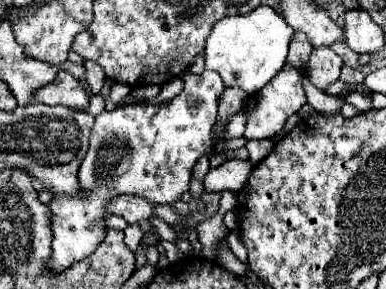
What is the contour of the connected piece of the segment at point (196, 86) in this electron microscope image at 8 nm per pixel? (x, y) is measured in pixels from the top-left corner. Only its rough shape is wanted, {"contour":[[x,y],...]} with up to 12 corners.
{"contour":[[216,72],[96,116],[82,194],[54,196],[60,272],[104,238],[104,202],[174,204],[214,144]]}

